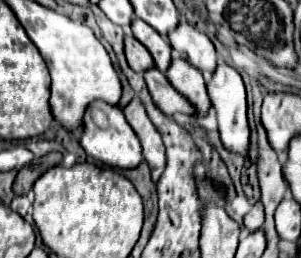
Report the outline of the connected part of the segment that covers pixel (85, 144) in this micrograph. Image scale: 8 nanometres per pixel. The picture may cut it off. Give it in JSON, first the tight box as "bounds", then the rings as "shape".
{"bounds":[78,101,142,169],"shape":[[[94,101],[94,105],[86,109],[86,117],[84,117],[82,133],[78,135],[78,141],[80,141],[80,147],[86,151],[86,155],[110,167],[132,169],[142,161],[142,147],[132,127],[126,123],[122,109],[116,105],[106,105],[104,101]]]}

